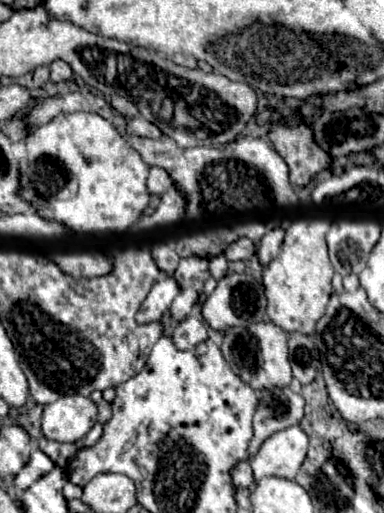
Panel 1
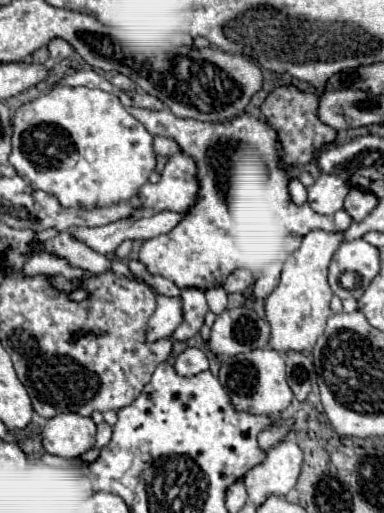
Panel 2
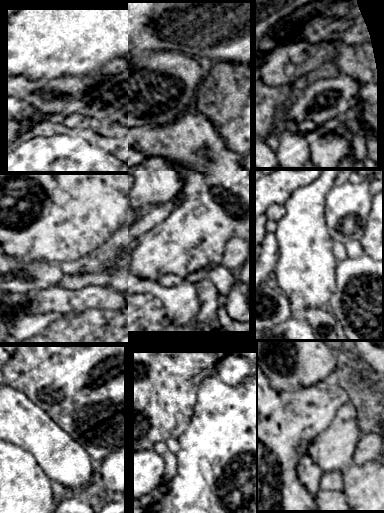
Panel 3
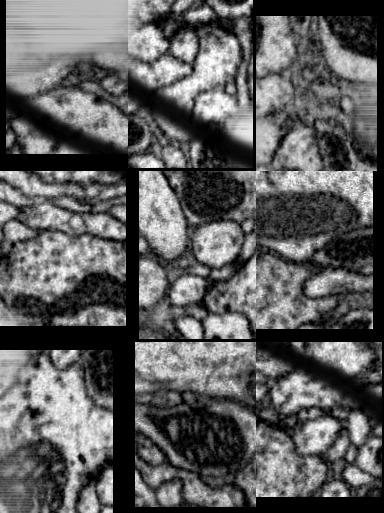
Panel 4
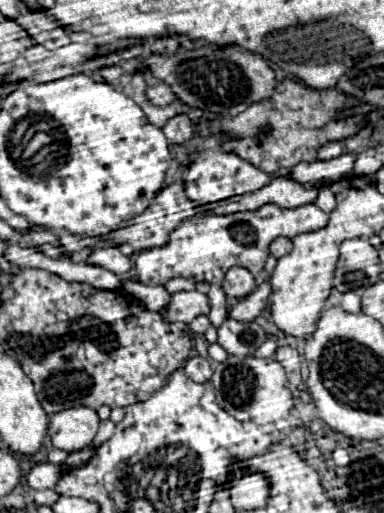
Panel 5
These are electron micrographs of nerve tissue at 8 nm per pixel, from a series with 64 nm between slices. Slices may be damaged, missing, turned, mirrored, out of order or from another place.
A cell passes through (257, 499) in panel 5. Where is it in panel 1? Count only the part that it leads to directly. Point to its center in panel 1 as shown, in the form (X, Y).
(281, 455)

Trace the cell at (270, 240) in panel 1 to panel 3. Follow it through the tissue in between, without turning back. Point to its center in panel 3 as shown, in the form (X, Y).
(265, 266)

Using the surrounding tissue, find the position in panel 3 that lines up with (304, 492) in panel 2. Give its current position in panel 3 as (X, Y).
(374, 441)

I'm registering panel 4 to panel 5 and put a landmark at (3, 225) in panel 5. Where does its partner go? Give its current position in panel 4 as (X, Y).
(11, 189)

